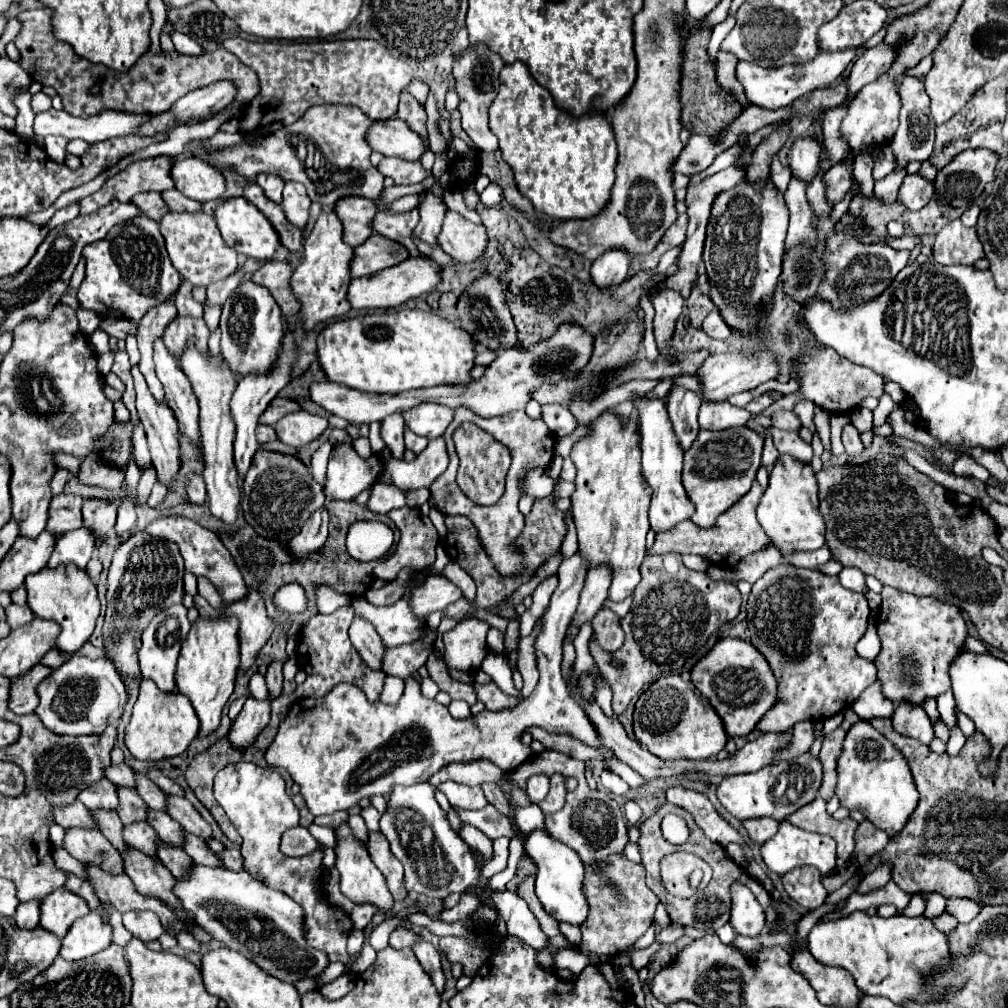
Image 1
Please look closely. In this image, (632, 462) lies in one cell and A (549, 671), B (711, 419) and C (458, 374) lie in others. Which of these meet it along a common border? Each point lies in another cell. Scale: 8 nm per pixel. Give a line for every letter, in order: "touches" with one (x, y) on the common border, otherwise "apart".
A: touches (582, 561)
B: apart
C: apart

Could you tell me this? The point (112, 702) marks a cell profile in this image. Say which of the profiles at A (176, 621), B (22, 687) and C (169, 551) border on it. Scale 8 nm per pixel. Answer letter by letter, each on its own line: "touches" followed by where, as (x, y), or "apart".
A: apart
B: touches (36, 689)
C: touches (114, 666)

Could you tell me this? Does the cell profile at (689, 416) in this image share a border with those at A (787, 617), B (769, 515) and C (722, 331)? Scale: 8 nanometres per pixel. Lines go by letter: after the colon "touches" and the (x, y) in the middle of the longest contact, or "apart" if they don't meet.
A: apart
B: apart
C: apart

